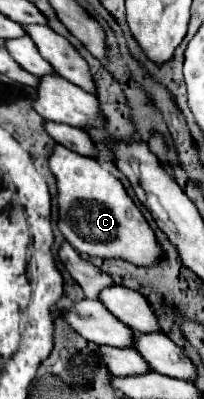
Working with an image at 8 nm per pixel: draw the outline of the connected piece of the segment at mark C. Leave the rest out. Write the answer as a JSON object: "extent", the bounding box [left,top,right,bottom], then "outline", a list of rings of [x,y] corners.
{"extent":[50,144,162,268],"outline":[[[58,144],[50,156],[50,170],[58,180],[58,228],[62,230],[64,238],[70,242],[74,250],[102,260],[120,258],[134,266],[144,266],[144,268],[162,264],[162,244],[158,242],[152,226],[146,222],[144,214],[130,198],[124,184],[116,176],[112,176],[106,168],[102,168],[98,160],[90,156],[82,156]]]}

